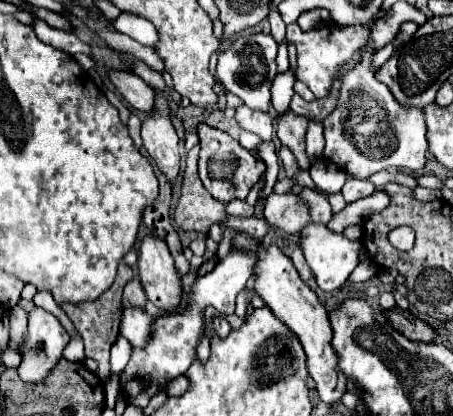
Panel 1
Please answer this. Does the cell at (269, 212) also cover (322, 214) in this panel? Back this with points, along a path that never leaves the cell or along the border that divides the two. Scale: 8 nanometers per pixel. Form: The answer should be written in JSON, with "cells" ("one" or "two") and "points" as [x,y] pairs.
{"cells":"two","points":[[298,195],[298,198],[301,200],[301,203],[307,206],[307,211],[309,211],[311,221]]}

